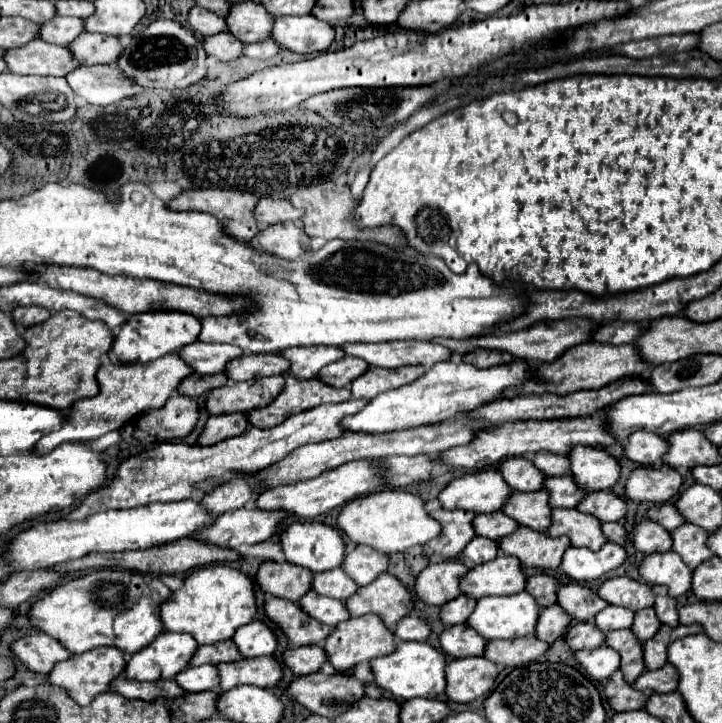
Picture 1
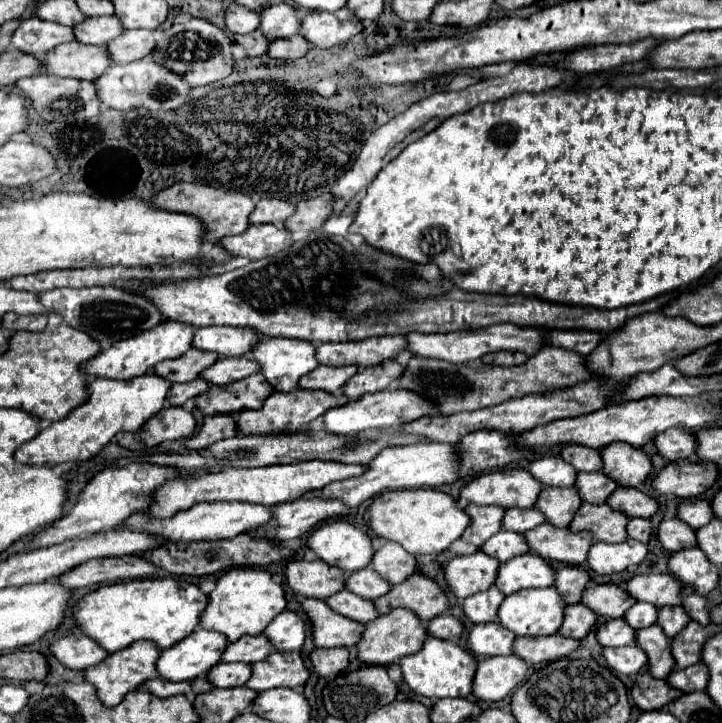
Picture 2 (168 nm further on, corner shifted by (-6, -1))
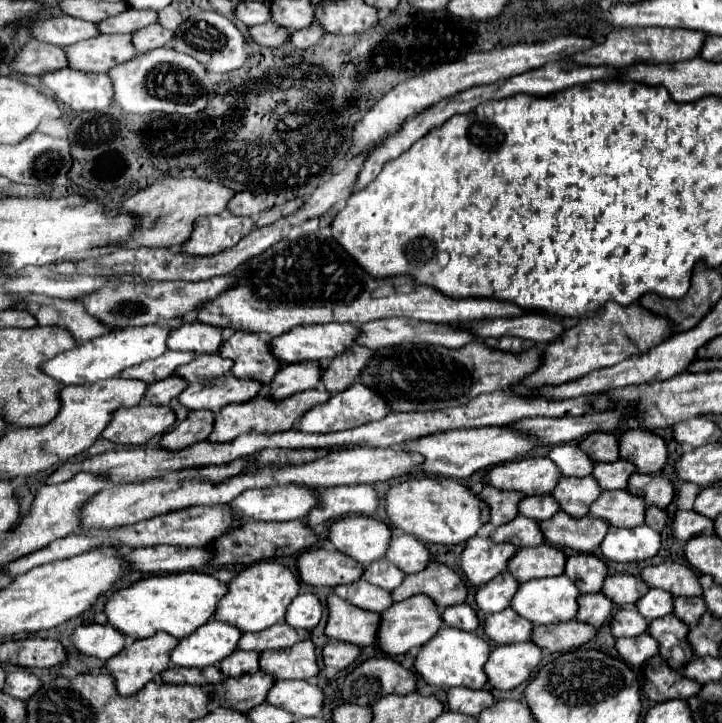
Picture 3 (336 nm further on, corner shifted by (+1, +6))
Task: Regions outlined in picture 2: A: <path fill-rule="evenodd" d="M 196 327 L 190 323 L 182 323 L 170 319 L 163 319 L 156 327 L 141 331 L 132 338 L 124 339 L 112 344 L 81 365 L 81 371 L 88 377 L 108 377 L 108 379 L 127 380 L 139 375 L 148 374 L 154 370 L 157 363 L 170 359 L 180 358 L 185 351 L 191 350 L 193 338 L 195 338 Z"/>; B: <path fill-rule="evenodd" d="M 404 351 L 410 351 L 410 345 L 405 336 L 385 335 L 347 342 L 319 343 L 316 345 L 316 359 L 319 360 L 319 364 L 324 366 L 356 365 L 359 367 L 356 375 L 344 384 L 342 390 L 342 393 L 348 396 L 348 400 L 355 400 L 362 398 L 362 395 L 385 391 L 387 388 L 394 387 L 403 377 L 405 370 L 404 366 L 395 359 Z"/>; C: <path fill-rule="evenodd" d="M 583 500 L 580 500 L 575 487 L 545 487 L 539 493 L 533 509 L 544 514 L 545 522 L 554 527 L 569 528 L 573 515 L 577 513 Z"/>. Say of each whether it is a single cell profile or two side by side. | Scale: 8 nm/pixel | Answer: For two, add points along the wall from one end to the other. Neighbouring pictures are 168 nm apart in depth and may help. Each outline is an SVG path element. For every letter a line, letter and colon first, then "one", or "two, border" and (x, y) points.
A: one
B: two, border (394, 360), (391, 359), (375, 366), (359, 368)
C: one

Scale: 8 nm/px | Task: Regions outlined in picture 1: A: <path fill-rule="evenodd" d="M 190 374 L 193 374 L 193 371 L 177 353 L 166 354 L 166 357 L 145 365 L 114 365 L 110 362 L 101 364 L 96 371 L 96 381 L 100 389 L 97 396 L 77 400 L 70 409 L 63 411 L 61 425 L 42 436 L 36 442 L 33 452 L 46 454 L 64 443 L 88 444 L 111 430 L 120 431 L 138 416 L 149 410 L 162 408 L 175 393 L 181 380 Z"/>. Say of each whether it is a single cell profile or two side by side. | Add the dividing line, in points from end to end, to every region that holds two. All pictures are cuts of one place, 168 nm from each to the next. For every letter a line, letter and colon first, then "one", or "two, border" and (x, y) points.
A: one

